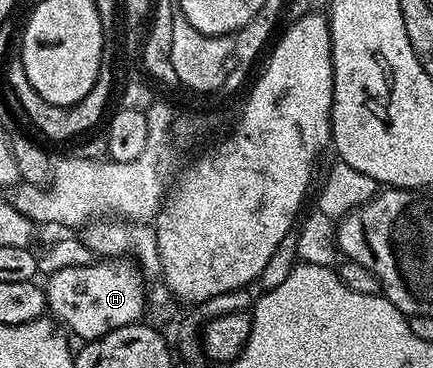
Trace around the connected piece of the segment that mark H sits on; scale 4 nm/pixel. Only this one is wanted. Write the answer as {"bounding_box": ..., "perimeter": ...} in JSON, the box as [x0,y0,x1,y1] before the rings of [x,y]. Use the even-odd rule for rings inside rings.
{"bounding_box":[43,259,147,342],"perimeter":[[[94,259],[88,265],[63,267],[48,274],[46,281],[43,288],[48,312],[82,342],[99,339],[119,327],[136,325],[146,316],[147,281],[132,260]]]}

